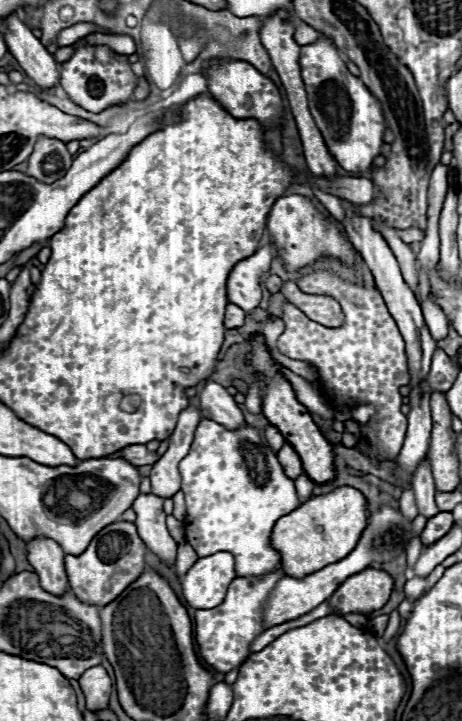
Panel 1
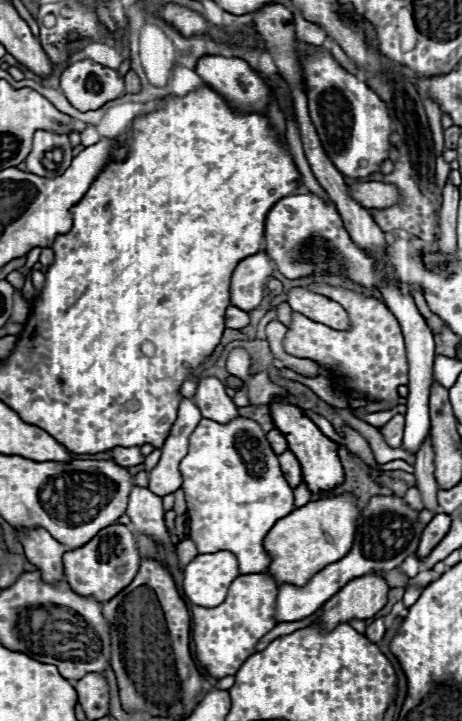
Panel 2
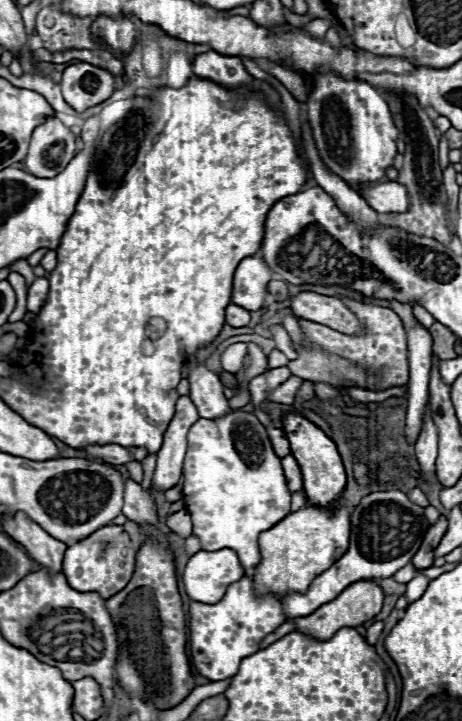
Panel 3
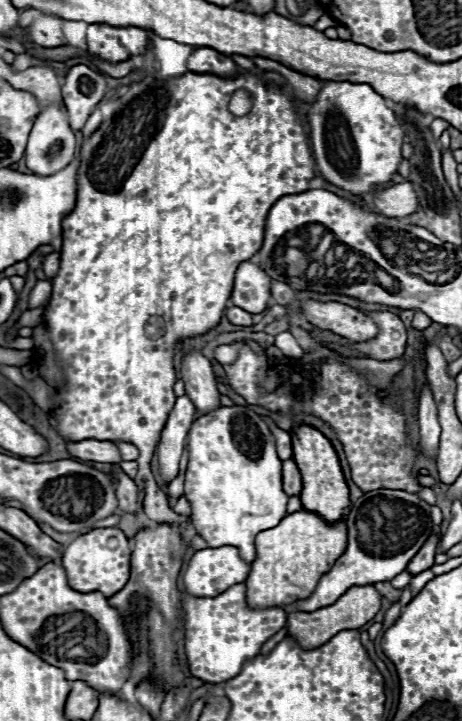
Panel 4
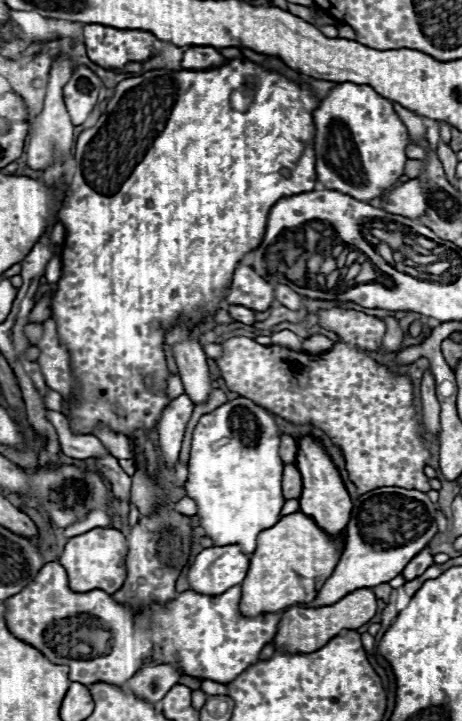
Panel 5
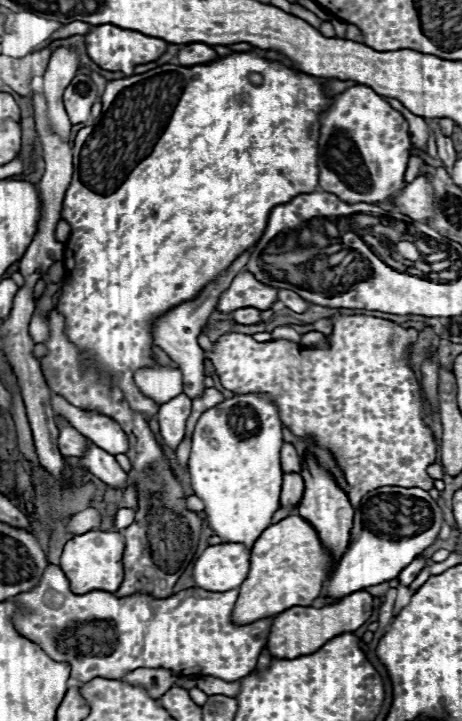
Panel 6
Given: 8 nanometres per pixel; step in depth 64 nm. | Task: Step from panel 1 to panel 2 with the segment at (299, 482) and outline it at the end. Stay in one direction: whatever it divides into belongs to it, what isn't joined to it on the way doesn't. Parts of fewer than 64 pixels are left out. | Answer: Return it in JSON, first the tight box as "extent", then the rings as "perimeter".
{"extent":[294,482,312,508],"perimeter":[[[302,482],[300,486],[296,486],[296,488],[294,488],[294,506],[296,506],[296,508],[300,508],[300,506],[308,504],[310,500],[312,500],[312,492],[308,490],[306,482]]]}

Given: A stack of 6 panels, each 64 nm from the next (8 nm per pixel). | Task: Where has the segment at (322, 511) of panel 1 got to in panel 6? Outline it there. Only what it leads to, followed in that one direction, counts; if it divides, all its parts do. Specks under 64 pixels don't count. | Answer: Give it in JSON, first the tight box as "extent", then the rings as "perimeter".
{"extent":[232,514,332,624],"perimeter":[[[298,514],[268,526],[252,546],[250,572],[240,586],[232,620],[236,624],[250,624],[260,618],[276,616],[292,606],[310,606],[320,596],[332,566],[332,554],[320,542],[318,532]]]}

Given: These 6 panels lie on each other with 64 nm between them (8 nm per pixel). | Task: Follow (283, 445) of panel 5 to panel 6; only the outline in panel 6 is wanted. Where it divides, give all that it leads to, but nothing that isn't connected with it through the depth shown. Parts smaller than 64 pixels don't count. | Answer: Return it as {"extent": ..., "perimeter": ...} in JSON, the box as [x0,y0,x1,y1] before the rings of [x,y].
{"extent":[282,442,300,472],"perimeter":[[[284,442],[284,446],[282,446],[282,470],[300,472],[300,458],[298,458],[296,448],[290,442]]]}

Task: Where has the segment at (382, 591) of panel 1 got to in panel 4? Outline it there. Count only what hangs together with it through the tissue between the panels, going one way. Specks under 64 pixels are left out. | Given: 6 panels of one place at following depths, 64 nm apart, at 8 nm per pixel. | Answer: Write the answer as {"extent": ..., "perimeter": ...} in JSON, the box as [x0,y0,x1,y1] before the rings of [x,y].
{"extent":[288,584,382,648],"perimeter":[[[364,584],[364,586],[352,586],[350,590],[346,590],[334,604],[318,608],[314,612],[292,612],[288,614],[288,636],[294,636],[298,640],[298,644],[302,648],[316,648],[322,646],[324,642],[328,642],[334,634],[338,634],[340,630],[352,630],[352,628],[360,628],[366,622],[370,622],[378,610],[380,610],[380,600],[382,596],[378,594],[378,590],[372,584]]]}

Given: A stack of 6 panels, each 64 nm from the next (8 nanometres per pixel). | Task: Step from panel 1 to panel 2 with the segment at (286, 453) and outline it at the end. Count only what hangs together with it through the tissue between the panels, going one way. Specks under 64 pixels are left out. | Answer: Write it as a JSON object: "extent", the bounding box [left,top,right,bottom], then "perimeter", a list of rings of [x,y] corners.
{"extent":[278,450,302,488],"perimeter":[[[286,450],[284,454],[278,456],[278,460],[280,460],[280,466],[282,466],[282,470],[284,470],[286,480],[290,482],[292,488],[296,488],[296,486],[302,482],[302,470],[300,470],[298,458],[296,458],[290,450]]]}

